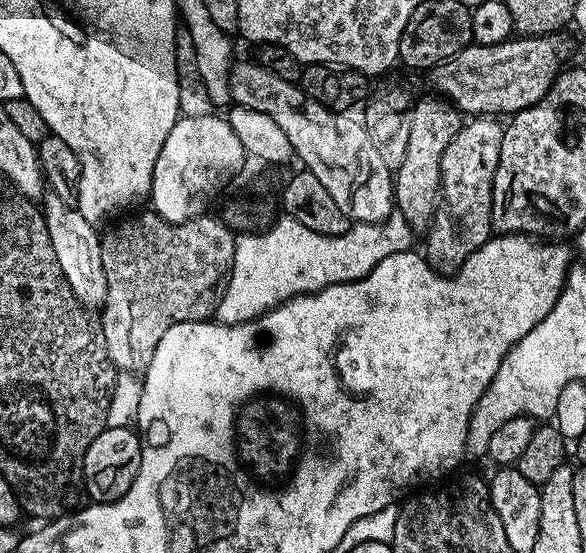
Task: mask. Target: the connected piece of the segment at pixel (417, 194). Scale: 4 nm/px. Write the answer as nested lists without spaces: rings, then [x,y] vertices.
[[[423,98],[414,103],[409,120],[409,148],[405,152],[405,160],[401,160],[401,168],[393,171],[395,188],[394,209],[409,224],[413,232],[426,232],[431,229],[431,221],[435,219],[435,209],[439,203],[439,185],[441,184],[441,156],[445,156],[445,148],[457,136],[463,127],[465,118],[446,98]]]

